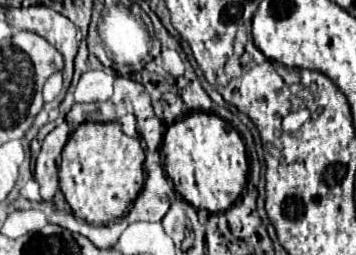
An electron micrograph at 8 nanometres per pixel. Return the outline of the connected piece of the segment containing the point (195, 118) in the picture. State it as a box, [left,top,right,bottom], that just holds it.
[163,111,249,213]

